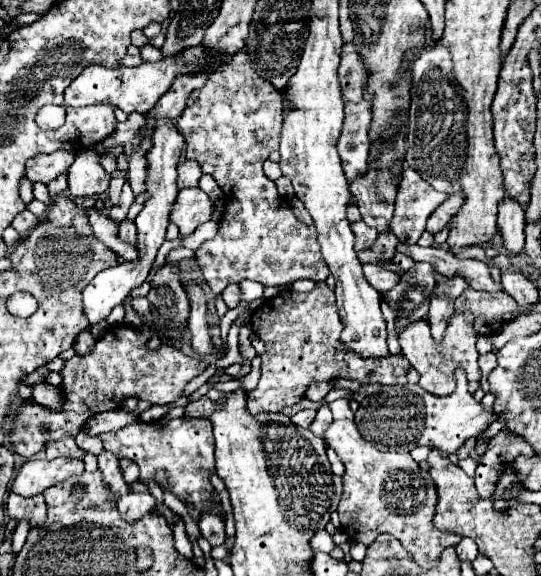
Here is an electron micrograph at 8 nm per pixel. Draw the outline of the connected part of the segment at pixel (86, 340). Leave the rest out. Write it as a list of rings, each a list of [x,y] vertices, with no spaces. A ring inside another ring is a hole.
[[[85,330],[77,336],[77,342],[75,342],[73,348],[75,348],[77,354],[89,354],[89,350],[93,350],[93,346],[95,346],[95,338],[91,336],[89,330]]]

